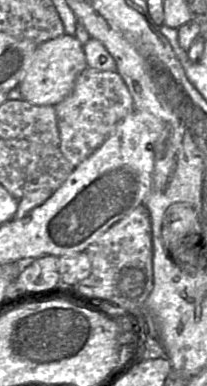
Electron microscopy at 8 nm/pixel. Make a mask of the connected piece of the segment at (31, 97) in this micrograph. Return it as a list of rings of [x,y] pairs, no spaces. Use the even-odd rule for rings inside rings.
[[[65,33],[39,45],[24,79],[18,85],[23,100],[39,106],[56,106],[67,98],[73,91],[77,77],[88,68],[82,46],[74,35]]]

